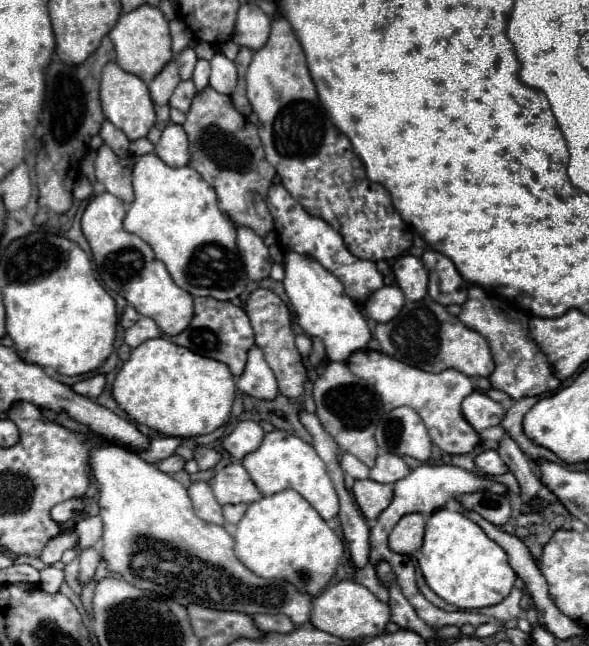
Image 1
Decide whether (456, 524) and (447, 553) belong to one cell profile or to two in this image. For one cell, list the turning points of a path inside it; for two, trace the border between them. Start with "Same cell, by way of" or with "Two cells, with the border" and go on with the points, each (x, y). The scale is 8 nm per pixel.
Same cell, by way of (458, 551)

